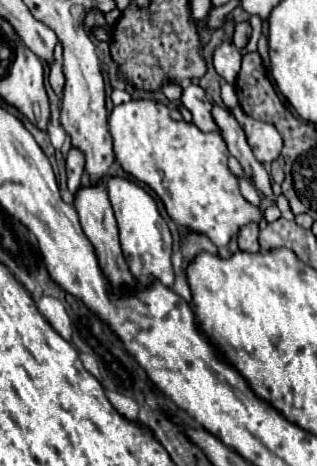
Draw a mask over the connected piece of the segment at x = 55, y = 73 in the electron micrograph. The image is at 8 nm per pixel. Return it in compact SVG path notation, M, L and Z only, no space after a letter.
M61 43L55 47L55 61L53 61L53 65L49 67L49 83L51 83L51 87L53 87L53 91L61 97L63 95L63 87L65 87L65 75L63 75L63 71L61 71L61 61L63 61L63 47L61 47Z

